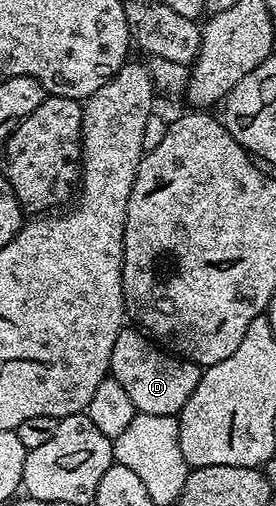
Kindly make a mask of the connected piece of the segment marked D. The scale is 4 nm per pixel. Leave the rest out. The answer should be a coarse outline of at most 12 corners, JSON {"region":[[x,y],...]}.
{"region":[[138,328],[113,343],[110,376],[140,413],[175,417],[200,366]]}

